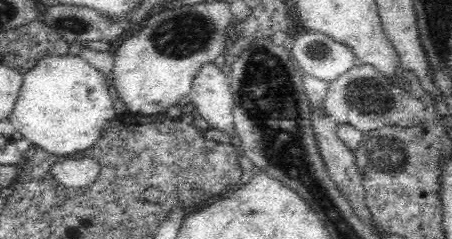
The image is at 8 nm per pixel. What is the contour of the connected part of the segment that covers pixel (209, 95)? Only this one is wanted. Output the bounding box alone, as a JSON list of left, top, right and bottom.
[188,63,237,141]

